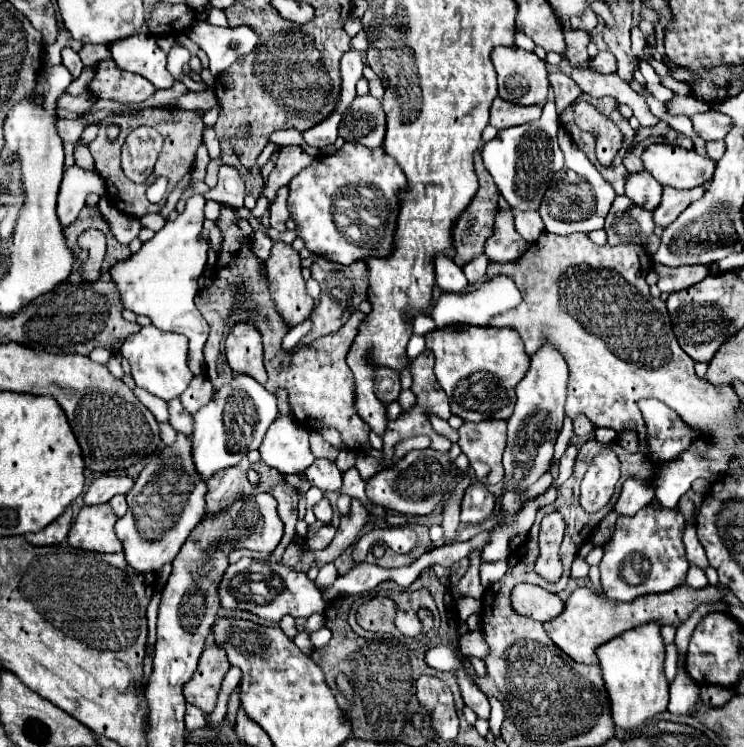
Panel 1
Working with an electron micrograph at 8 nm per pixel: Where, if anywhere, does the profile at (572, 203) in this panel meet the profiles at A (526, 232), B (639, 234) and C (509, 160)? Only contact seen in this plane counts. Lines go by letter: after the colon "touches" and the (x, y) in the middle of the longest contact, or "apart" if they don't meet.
A: touches (541, 218)
B: touches (608, 211)
C: touches (557, 170)

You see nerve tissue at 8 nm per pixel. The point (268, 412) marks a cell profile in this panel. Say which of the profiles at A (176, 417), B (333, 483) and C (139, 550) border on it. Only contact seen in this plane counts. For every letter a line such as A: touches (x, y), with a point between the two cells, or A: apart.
A: touches (193, 423)
B: apart
C: touches (194, 461)

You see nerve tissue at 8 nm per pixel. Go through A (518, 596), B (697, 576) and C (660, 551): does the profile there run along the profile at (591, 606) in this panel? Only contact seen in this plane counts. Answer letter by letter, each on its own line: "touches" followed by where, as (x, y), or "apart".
A: touches (555, 616)
B: touches (696, 589)
C: touches (645, 594)

